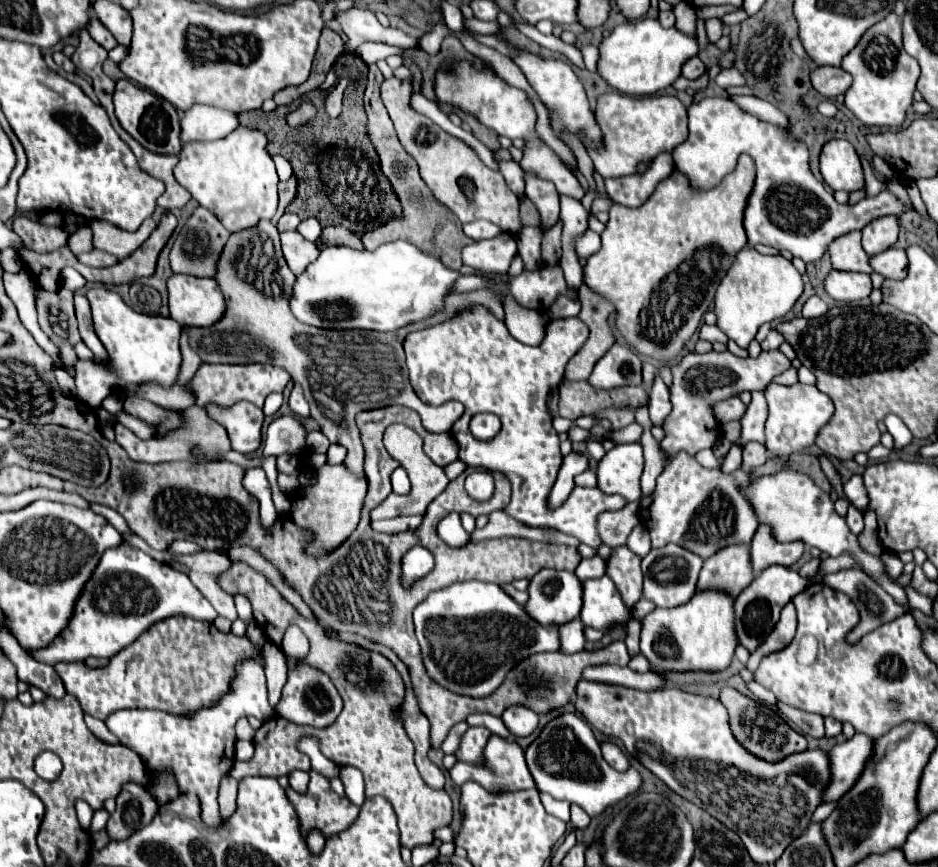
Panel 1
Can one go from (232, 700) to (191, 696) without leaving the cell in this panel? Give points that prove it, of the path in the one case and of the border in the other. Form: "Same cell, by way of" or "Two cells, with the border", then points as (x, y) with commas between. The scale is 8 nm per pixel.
Two cells, with the border (169, 713), (186, 715), (187, 713), (198, 711), (200, 708), (214, 705), (214, 702), (219, 700), (228, 691), (230, 680), (233, 679), (234, 673)

